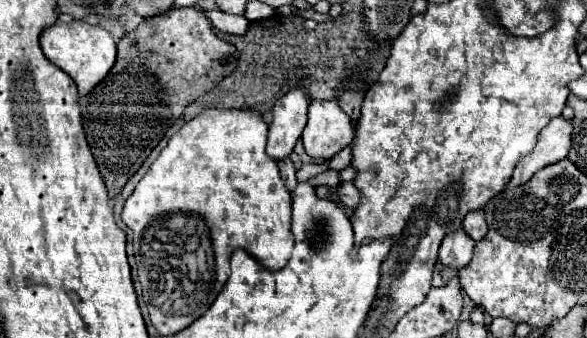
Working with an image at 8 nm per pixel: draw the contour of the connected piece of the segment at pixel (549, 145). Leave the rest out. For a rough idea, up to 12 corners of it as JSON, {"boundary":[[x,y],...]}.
{"boundary":[[551,119],[505,191],[525,185],[571,149],[571,121]]}

